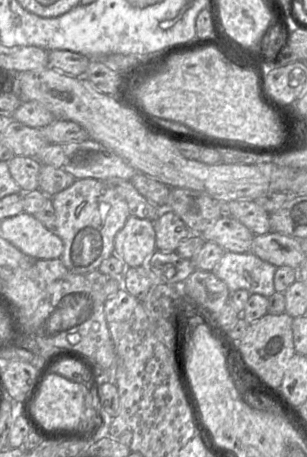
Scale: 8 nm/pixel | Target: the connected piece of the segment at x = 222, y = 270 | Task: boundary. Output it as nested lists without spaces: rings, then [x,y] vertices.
[[[225,251],[212,272],[227,285],[230,292],[244,289],[250,294],[269,297],[275,292],[273,278],[276,268],[276,266],[260,259],[251,252],[235,253]]]

